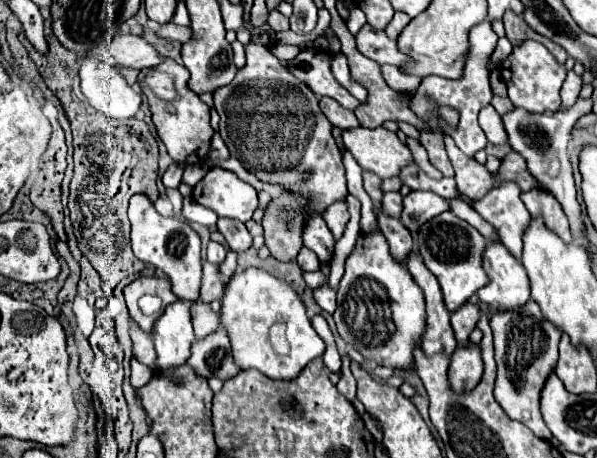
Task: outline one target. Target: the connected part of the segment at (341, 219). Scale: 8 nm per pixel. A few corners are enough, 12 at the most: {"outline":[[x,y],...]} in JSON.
{"outline":[[346,199],[330,205],[324,217],[340,239],[350,219]]}

